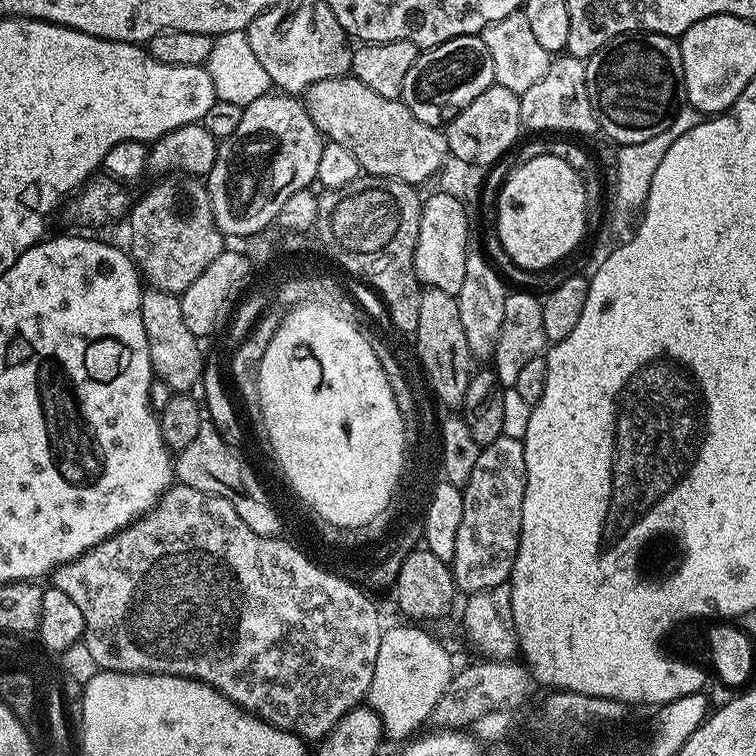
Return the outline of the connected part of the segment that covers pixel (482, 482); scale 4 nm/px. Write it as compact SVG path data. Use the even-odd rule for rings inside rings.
M505 434L485 445L479 451L462 491L462 522L455 536L455 554L450 569L457 589L471 594L503 584L511 577L520 541L521 508L525 496L523 441Z

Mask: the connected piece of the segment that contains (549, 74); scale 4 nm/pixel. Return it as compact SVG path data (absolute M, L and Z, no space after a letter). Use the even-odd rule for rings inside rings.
M560 54L552 65L520 96L520 122L532 134L572 134L568 132L596 132L598 117L586 90L585 61ZM548 132L548 133L540 133Z

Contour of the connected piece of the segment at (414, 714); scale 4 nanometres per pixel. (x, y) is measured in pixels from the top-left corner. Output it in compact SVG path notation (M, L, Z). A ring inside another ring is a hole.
M408 627L412 628L392 628L389 632L387 629L381 635L380 645L378 646L378 658L374 666L374 678L370 682L366 697L367 707L375 712L383 735L385 737L393 736L396 740L401 739L400 741L411 737L417 731L415 728L431 712L433 715L439 709L440 700L443 698L445 692L448 691L454 675L454 667L452 668L452 660L448 657L447 650L438 641L418 629L421 627Z

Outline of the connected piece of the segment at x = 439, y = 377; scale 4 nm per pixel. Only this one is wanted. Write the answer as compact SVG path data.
M425 287L418 302L418 330L414 334L414 340L420 368L424 371L433 394L444 403L445 409L463 409L464 398L470 391L468 367L474 364L474 357L468 351L466 330L462 330L459 299L437 288Z

